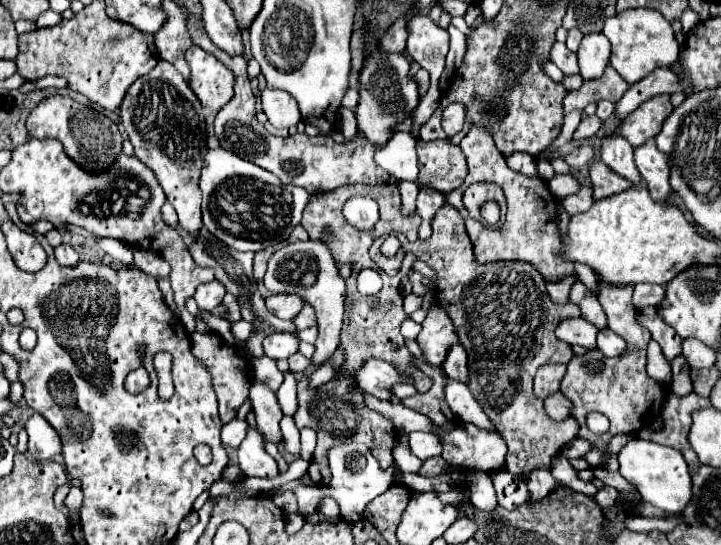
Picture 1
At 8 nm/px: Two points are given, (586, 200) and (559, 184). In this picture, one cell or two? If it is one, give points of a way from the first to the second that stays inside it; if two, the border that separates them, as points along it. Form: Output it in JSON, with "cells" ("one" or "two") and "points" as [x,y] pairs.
{"cells":"two","points":[[561,200],[564,199],[564,197],[567,197],[568,195],[578,192],[579,184],[581,182]]}

